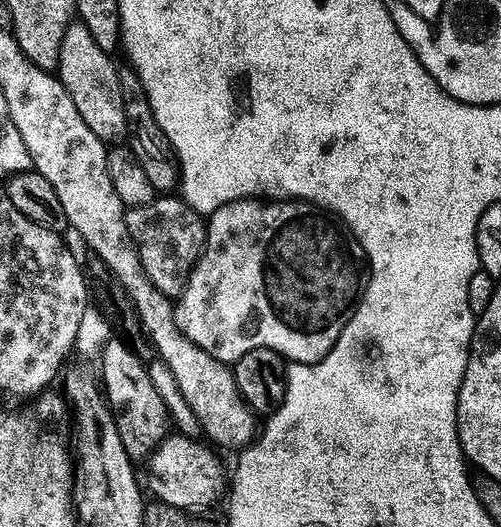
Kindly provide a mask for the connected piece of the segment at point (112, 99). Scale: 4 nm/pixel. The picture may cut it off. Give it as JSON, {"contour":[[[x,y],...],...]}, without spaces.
{"contour":[[[80,21],[71,22],[64,33],[64,41],[60,45],[58,70],[56,75],[62,80],[76,110],[84,119],[89,129],[96,133],[107,145],[118,145],[127,138],[124,105],[121,101],[121,85],[119,68],[114,67],[111,56],[96,41],[92,41],[92,33]]]}

